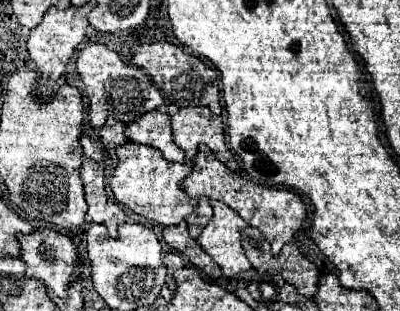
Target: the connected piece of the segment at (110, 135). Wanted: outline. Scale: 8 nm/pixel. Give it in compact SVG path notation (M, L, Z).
M109 125L101 127L97 133L103 137L105 145L113 145L113 147L117 147L119 143L125 143L125 137L123 137L121 133L117 135L117 129L113 129L113 127L109 127Z

